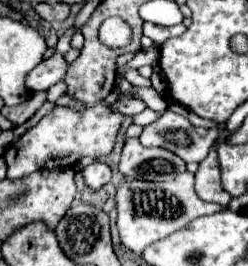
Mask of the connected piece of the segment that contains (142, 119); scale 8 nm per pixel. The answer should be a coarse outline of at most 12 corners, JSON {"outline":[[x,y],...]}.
{"outline":[[146,108],[133,117],[133,123],[144,127],[157,120],[163,112]]}

